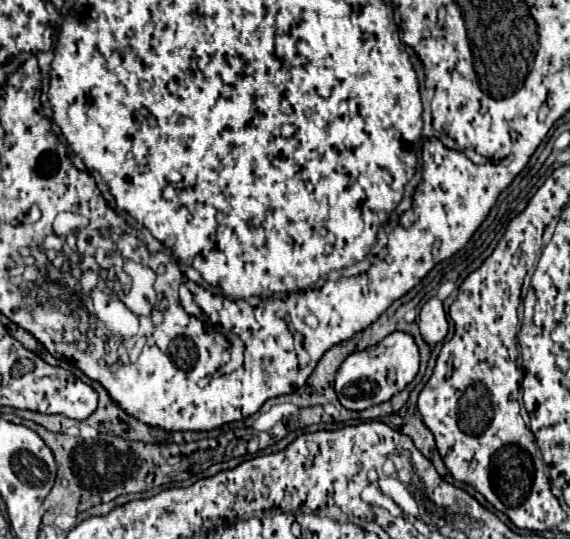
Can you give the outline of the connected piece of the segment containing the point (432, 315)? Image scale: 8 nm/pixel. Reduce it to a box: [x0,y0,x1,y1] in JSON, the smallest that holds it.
[420,298,448,346]

